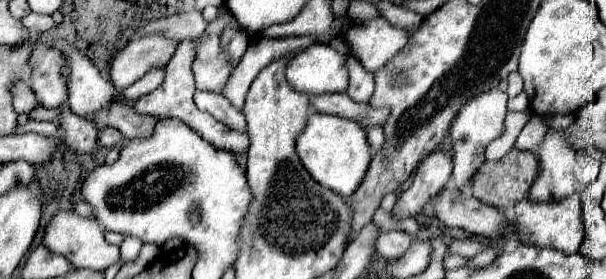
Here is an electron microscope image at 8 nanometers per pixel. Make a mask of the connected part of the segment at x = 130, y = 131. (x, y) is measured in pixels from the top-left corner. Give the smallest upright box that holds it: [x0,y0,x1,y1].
[88,99,156,139]

